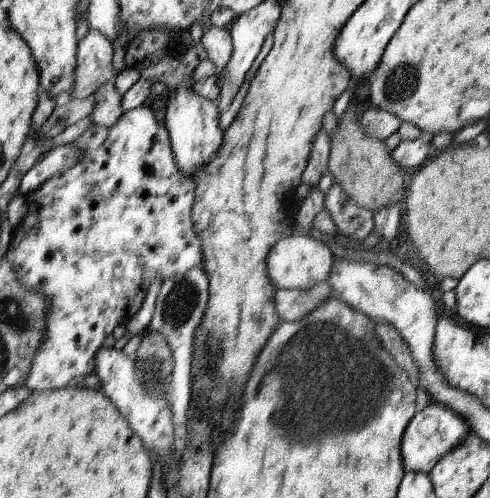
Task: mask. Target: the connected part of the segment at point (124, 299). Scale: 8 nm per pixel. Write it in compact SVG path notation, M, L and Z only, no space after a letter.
M144 105L137 106L116 120L114 126L102 127L92 124L81 136L72 144L82 150L82 160L74 164L70 170L56 174L52 179L42 183L36 192L30 192L25 197L27 212L18 227L14 229L12 242L5 254L5 260L11 264L15 271L16 278L32 288L34 292L40 292L44 298L50 298L50 306L46 310L47 332L42 346L35 354L31 372L25 379L24 384L30 390L58 390L66 387L82 385L82 381L90 372L95 370L95 356L104 344L104 338L112 334L112 330L118 324L126 324L140 310L146 290L158 280L168 280L176 276L187 276L193 272L202 271L204 262L203 243L195 231L194 204L195 204L195 180L193 176L184 176L184 172L179 168L175 160L174 150L170 150L168 132L164 126L160 126L154 118L154 112Z

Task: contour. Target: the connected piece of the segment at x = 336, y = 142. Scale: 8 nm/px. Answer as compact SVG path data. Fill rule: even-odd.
M352 101L344 116L337 120L338 130L331 136L331 149L328 161L329 172L334 176L336 184L360 208L370 212L378 212L384 206L399 204L406 193L401 168L394 162L391 152L388 152L383 140L367 136L356 117L356 101Z

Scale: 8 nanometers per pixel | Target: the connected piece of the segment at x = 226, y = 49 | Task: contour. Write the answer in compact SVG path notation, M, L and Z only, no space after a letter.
M211 25L206 32L203 32L201 43L208 54L208 58L216 66L216 75L221 84L224 68L230 62L230 56L232 56L233 46L230 31L228 28Z

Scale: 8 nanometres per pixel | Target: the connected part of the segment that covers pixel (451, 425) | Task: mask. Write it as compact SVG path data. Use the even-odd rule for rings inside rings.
M431 402L423 410L416 412L404 432L402 464L404 464L405 472L428 474L440 459L444 458L452 448L462 444L471 433L466 420L460 414L452 412L451 408L444 408L442 404Z

